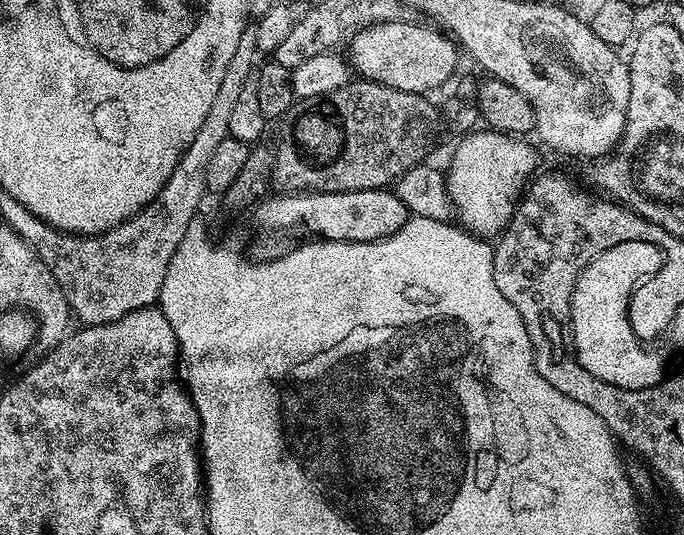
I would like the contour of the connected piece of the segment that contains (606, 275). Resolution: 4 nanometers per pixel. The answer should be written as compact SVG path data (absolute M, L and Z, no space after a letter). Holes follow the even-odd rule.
M618 242L612 252L606 250L594 258L576 283L572 300L573 344L580 344L580 360L584 360L596 376L604 376L604 380L612 380L612 384L644 388L644 384L652 384L652 380L660 376L660 360L652 360L648 352L640 352L640 348L632 344L632 336L624 336L624 328L620 328L620 324L624 324L628 288L650 278L652 268L656 268L656 248ZM596 328L600 328L600 332L596 332Z

